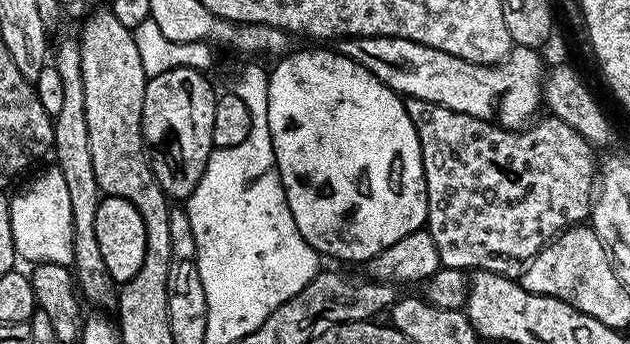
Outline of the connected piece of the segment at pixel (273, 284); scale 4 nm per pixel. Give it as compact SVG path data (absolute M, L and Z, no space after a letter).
M244 61L240 72L232 79L231 94L238 96L248 103L250 109L250 137L242 141L242 145L233 147L217 147L212 156L208 158L206 169L194 189L194 193L186 200L186 210L190 217L190 229L194 229L194 241L196 242L196 267L200 269L201 277L210 277L210 265L244 265L244 275L248 277L264 277L264 299L260 299L260 305L264 309L272 307L272 301L282 305L290 301L314 276L322 270L322 256L304 240L298 237L298 225L294 225L294 213L290 213L290 205L286 201L284 186L278 173L274 145L270 137L270 125L268 124L268 76L267 70L255 67L255 62Z

